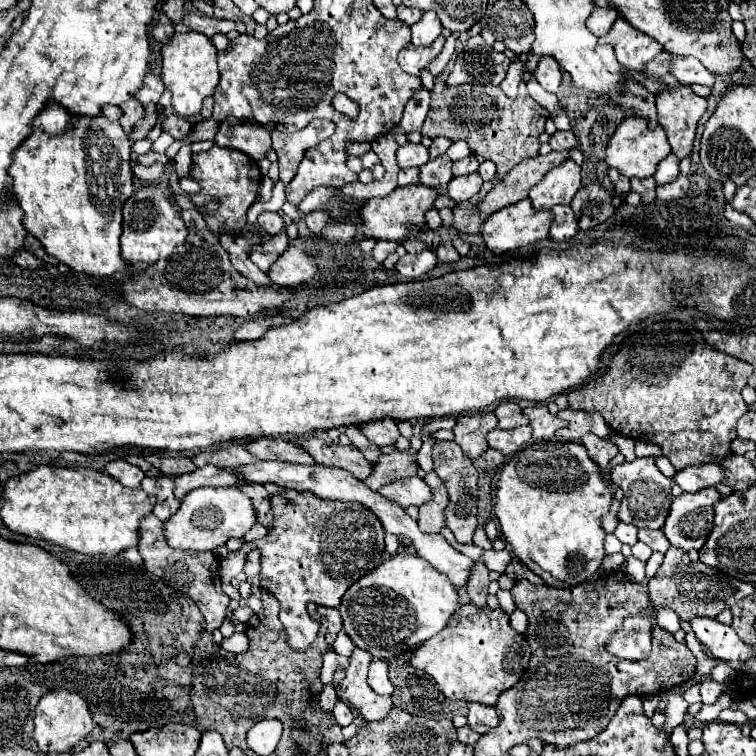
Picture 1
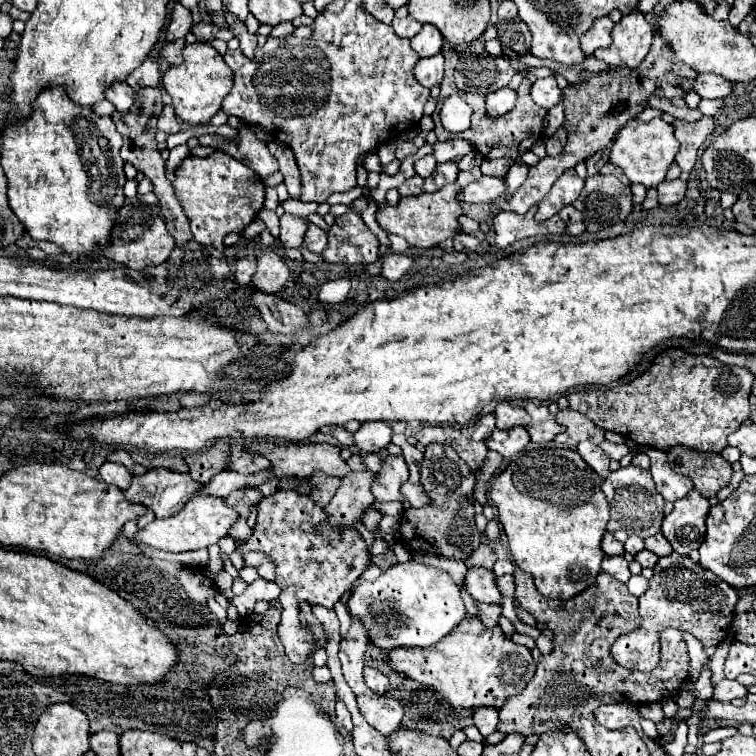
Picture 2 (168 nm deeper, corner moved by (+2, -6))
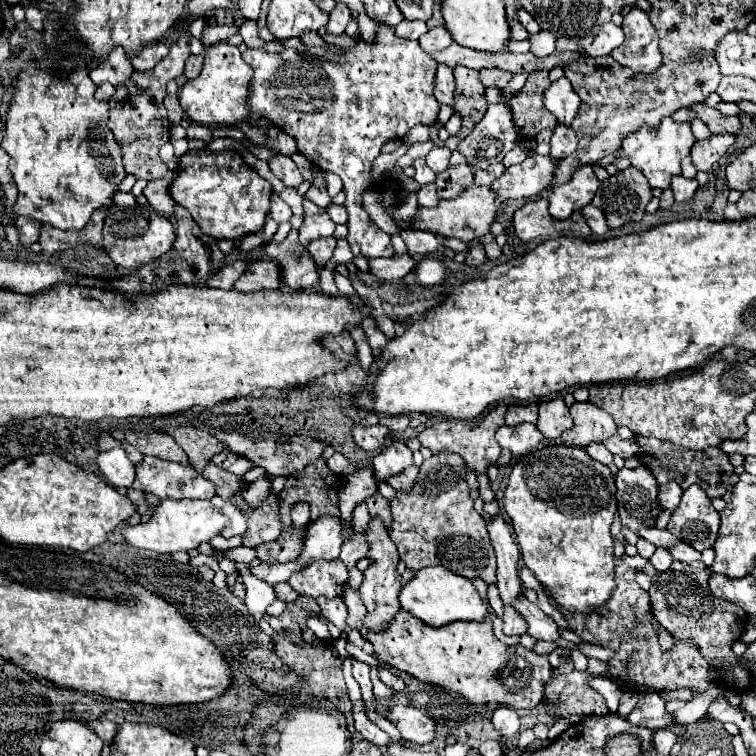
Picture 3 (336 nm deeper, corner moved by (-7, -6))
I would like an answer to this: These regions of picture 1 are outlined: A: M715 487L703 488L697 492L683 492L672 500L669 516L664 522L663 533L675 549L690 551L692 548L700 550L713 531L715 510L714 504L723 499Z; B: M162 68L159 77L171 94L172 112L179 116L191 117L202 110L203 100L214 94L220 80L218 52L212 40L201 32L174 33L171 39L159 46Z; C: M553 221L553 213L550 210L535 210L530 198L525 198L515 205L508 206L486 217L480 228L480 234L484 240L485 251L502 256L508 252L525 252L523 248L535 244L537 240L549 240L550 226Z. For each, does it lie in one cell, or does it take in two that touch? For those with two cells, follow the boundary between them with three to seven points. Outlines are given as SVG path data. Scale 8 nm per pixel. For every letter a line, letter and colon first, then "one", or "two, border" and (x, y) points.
A: one
B: one
C: one

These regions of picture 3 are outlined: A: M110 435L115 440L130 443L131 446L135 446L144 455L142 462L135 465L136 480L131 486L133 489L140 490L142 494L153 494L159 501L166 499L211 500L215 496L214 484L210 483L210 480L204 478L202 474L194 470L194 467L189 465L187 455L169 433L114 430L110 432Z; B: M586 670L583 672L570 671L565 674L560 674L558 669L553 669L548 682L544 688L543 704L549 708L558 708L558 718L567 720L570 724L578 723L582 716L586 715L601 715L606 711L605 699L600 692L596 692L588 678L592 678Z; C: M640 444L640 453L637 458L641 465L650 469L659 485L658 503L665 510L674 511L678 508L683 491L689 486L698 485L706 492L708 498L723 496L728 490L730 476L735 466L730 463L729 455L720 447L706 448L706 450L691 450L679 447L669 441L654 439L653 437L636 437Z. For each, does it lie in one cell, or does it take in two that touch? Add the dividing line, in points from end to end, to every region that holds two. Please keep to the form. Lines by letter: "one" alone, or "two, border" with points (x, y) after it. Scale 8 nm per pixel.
A: two, border (144, 455), (153, 455), (188, 465)
B: one
C: two, border (659, 485), (674, 480), (682, 491)

